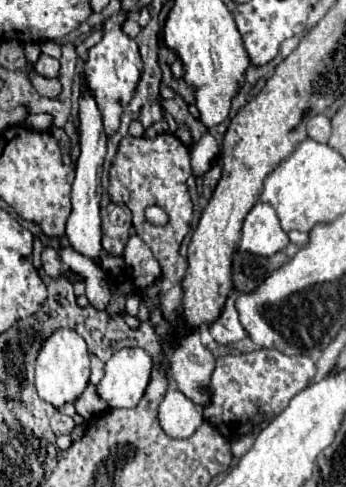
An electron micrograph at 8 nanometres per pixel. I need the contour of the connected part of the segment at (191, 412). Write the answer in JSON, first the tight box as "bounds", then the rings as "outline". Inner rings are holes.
{"bounds":[158,388,204,438],"outline":[[[170,388],[160,404],[158,420],[170,438],[188,438],[204,422],[204,408],[188,400],[180,390]]]}

